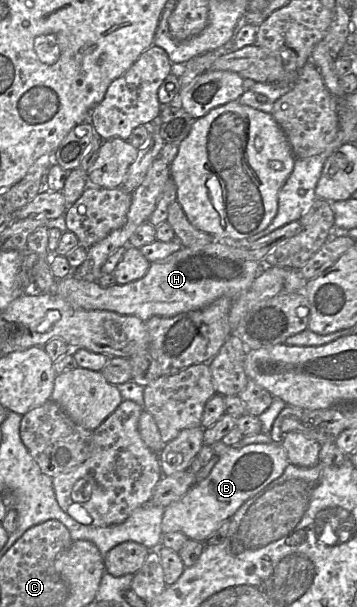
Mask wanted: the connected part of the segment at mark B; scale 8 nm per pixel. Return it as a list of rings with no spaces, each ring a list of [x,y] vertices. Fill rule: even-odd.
[[[254,443],[235,448],[227,446],[218,456],[210,474],[194,484],[185,495],[164,510],[162,533],[182,532],[189,539],[203,542],[241,505],[282,475],[289,460],[281,443]]]

